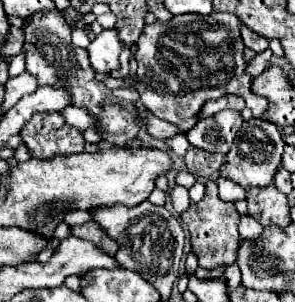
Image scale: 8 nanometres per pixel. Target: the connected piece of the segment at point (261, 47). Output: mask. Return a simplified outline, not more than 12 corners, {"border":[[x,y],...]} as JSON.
{"border":[[242,24],[242,40],[246,48],[264,52],[268,38],[252,32]]}

